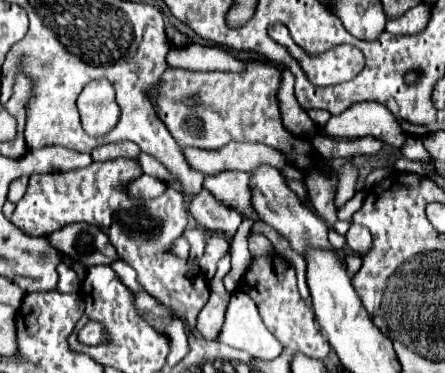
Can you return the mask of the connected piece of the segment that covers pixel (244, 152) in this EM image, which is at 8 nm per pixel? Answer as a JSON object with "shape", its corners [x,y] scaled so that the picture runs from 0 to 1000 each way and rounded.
{"shape":[[[521,381],[508,397],[481,408],[445,397],[413,397],[409,408],[418,434],[458,472],[481,472],[503,456],[571,461],[571,450],[589,440],[602,440],[625,456],[643,445],[643,429],[634,429],[634,413],[625,402],[571,381]]]}

